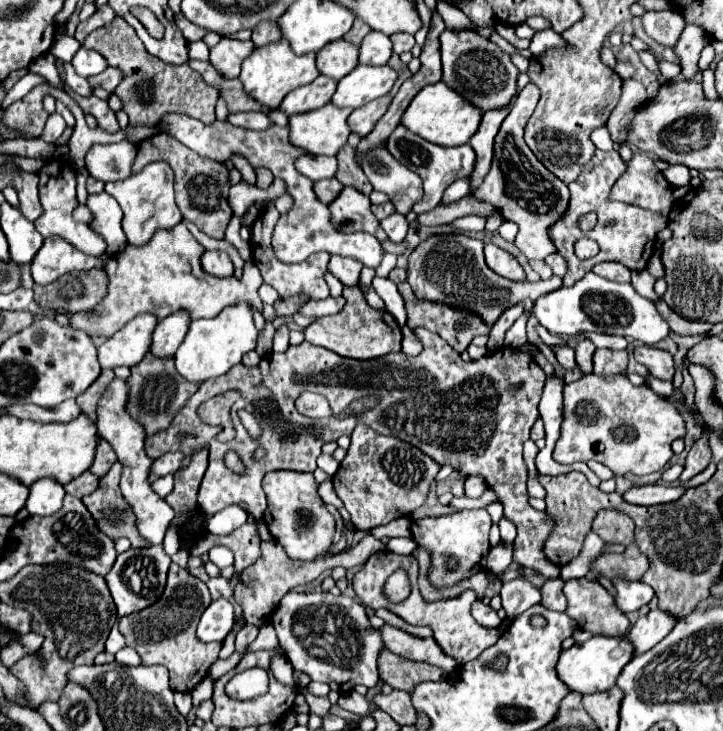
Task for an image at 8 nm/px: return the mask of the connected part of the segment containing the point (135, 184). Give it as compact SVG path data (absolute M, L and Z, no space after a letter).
M153 162L147 164L139 174L129 176L127 180L119 182L107 182L105 192L109 192L123 210L123 230L129 244L145 244L151 240L157 228L173 228L179 224L181 212L175 204L175 192L173 192L173 170L165 162Z

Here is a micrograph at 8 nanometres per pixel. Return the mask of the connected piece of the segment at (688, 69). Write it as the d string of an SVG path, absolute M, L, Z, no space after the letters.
M687 24L679 42L675 44L675 52L679 56L679 64L683 70L683 76L687 80L691 80L697 74L697 62L699 62L699 54L703 50L703 46L707 44L707 34L705 30L697 28L695 24Z

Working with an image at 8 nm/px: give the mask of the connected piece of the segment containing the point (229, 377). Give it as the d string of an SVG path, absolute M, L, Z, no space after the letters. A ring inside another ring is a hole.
M417 328L415 334L425 346L425 350L415 358L397 352L377 360L353 360L335 356L325 348L303 342L299 346L291 346L283 354L273 352L263 356L261 364L255 368L245 368L239 364L231 372L203 382L195 396L191 396L173 418L169 428L147 436L145 450L151 458L159 458L165 452L175 450L189 454L191 450L201 450L205 444L209 444L209 468L201 482L199 508L205 514L217 514L231 504L245 502L253 518L259 520L267 508L267 500L261 488L263 476L273 470L315 472L315 460L321 452L321 446L325 442L337 440L343 434L349 436L357 424L355 416L345 420L339 420L337 416L355 398L377 394L381 396L381 402L377 408L363 416L363 424L371 426L379 434L395 436L417 446L439 464L451 464L465 476L483 476L487 486L497 492L505 508L505 516L517 526L513 560L525 568L537 570L545 578L557 578L559 566L553 566L543 554L543 542L553 528L553 520L545 512L533 510L527 504L527 466L523 458L525 440L529 438L531 426L539 418L537 404L543 392L545 372L539 368L531 354L521 352L519 348L505 346L479 360L465 362L459 352L453 350L441 336L423 328ZM517 384L523 386L513 392L513 386ZM227 390L237 390L241 394L231 408L237 438L229 444L217 444L215 436L221 432L221 426L203 424L197 416L197 408L205 400ZM305 390L325 396L333 416L319 420L303 418L303 414L295 410L293 402ZM239 410L249 410L261 422L263 436L259 440L249 438L237 416ZM181 432L187 434L183 440L179 438ZM229 448L241 454L247 466L243 476L235 476L225 468L223 454ZM255 448L265 450L261 460L253 460Z

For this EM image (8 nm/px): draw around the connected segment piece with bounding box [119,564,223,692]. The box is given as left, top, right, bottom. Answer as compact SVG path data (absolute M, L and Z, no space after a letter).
M171 564L165 592L155 602L155 608L151 612L145 608L119 620L119 630L125 636L127 646L141 656L143 664L163 664L171 674L171 688L175 692L191 692L207 676L207 670L217 660L223 646L221 642L203 643L195 636L197 620L209 604L211 596L205 582L191 576L185 568Z

